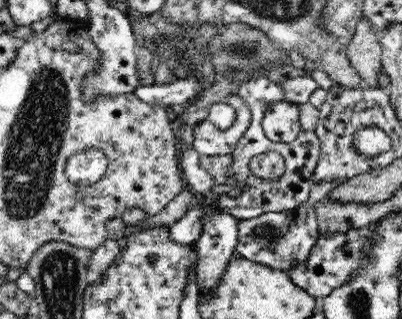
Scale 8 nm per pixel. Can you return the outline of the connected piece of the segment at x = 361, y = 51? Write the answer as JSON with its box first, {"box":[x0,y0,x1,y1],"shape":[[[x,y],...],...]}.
{"box":[347,19,382,89],"shape":[[[360,19],[354,38],[347,41],[348,59],[352,60],[353,67],[361,75],[364,86],[371,89],[380,88],[378,80],[382,63],[380,38],[374,34],[372,25],[368,24],[366,19]]]}

